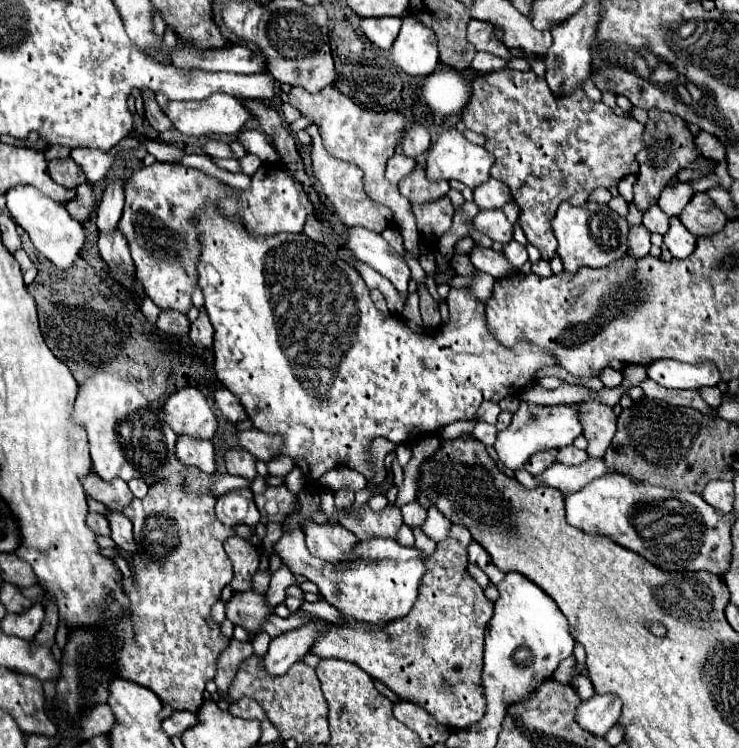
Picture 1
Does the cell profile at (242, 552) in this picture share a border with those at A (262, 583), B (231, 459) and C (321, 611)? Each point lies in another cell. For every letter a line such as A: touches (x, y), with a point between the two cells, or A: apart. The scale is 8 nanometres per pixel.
A: touches (252, 579)
B: apart
C: apart

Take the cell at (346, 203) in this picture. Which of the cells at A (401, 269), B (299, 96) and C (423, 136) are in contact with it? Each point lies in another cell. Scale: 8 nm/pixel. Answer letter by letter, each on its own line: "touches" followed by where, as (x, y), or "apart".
A: touches (365, 227)
B: touches (359, 167)
C: apart

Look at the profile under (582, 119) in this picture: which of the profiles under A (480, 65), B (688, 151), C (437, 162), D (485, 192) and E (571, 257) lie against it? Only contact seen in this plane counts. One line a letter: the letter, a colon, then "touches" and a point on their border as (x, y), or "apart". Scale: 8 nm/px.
A: touches (492, 71)
B: touches (639, 150)
C: touches (493, 157)
D: touches (504, 184)
E: touches (554, 215)

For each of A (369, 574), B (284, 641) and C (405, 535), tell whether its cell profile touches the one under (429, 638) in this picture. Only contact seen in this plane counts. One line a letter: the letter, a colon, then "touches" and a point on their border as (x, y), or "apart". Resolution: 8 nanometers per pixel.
A: touches (401, 616)
B: touches (317, 636)
C: apart

